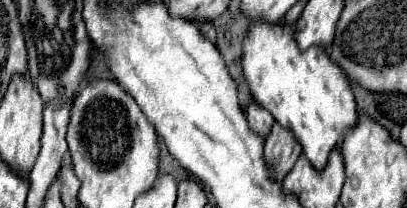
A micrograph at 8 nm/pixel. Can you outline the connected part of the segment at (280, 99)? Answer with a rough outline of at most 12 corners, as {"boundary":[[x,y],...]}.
{"boundary":[[255,23],[243,41],[253,99],[295,133],[317,171],[357,125],[327,51],[293,27]]}

